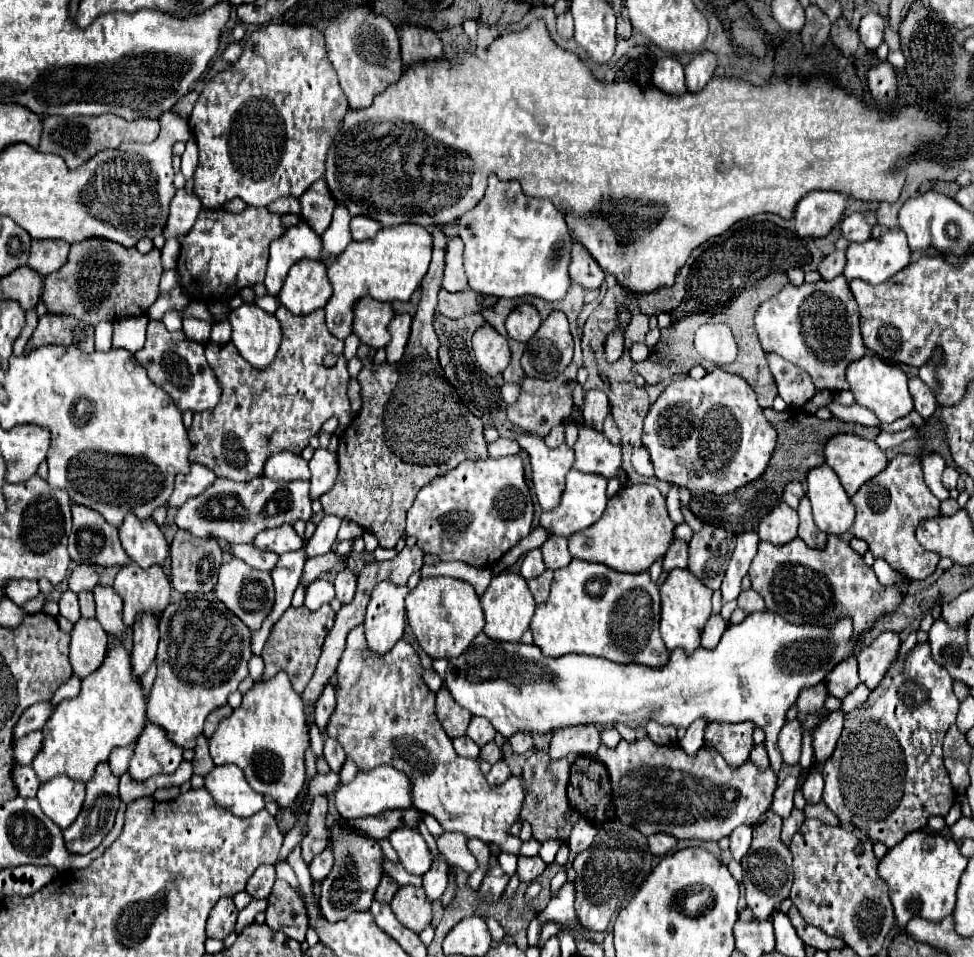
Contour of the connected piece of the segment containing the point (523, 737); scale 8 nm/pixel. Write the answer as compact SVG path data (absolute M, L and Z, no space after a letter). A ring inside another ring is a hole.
M519 732L519 734L515 734L515 736L509 738L509 744L511 744L511 748L513 748L515 754L525 754L527 750L533 748L533 736Z

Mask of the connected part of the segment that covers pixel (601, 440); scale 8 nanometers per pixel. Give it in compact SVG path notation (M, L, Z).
M589 426L579 428L573 468L579 472L601 474L605 478L619 476L625 480L625 472L617 472L621 468L621 446L611 444L603 432L595 432Z

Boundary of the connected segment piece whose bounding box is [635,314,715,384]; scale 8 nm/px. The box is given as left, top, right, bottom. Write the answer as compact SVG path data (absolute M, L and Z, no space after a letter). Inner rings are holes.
M691 314L691 316L685 316L681 320L677 320L675 324L667 326L661 330L661 338L657 342L657 346L661 348L653 348L649 352L649 356L643 360L643 362L635 362L635 370L645 378L647 384L657 384L661 380L667 380L667 378L673 378L675 374L687 374L695 364L705 364L703 358L699 354L695 354L695 348L693 348L693 334L695 330L705 324L705 322L713 322L715 318L709 316L709 314Z

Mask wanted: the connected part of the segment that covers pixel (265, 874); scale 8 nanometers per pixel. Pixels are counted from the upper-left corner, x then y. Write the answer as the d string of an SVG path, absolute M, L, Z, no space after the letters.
M261 866L255 870L255 874L249 878L247 882L247 892L257 898L257 900L263 900L271 894L271 888L273 888L273 882L275 882L275 868L273 866Z

